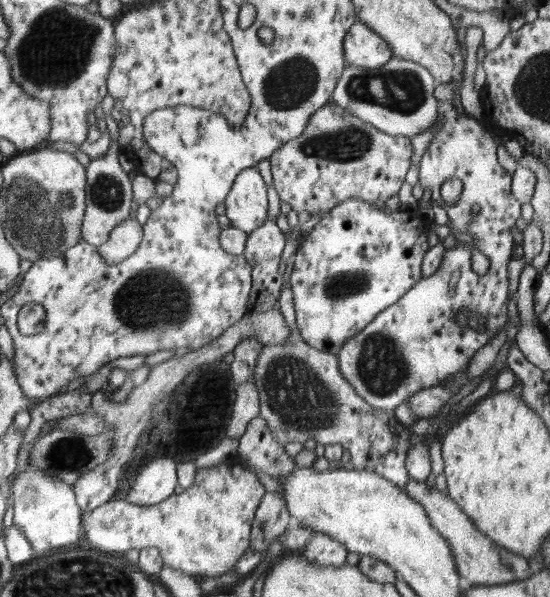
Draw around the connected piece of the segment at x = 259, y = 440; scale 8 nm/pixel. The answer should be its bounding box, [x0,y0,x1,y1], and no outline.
[238,416,295,479]

